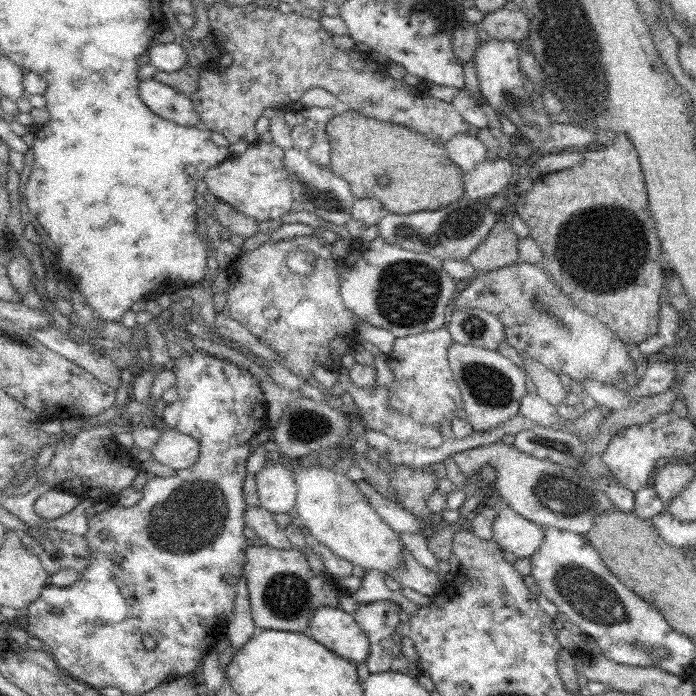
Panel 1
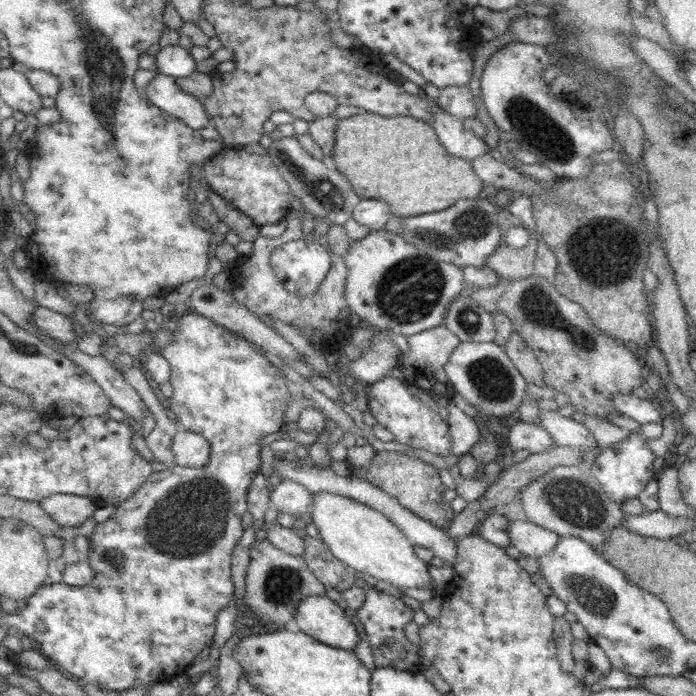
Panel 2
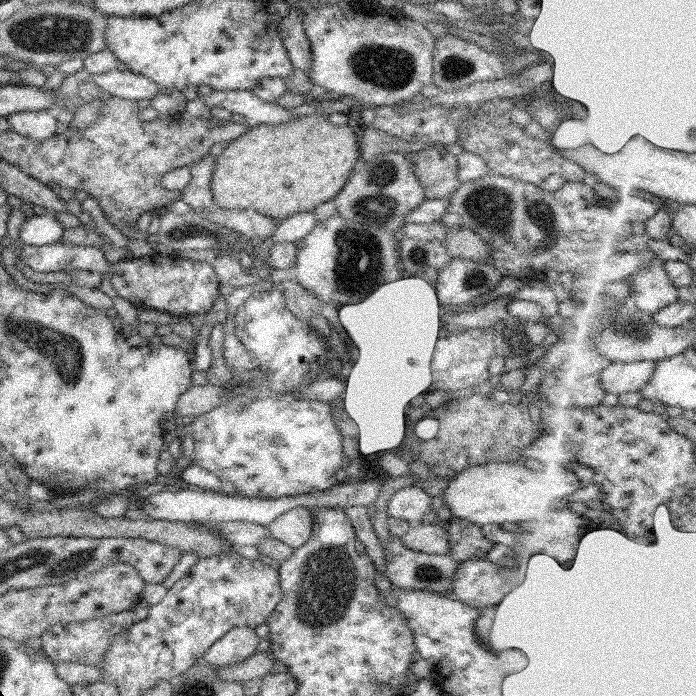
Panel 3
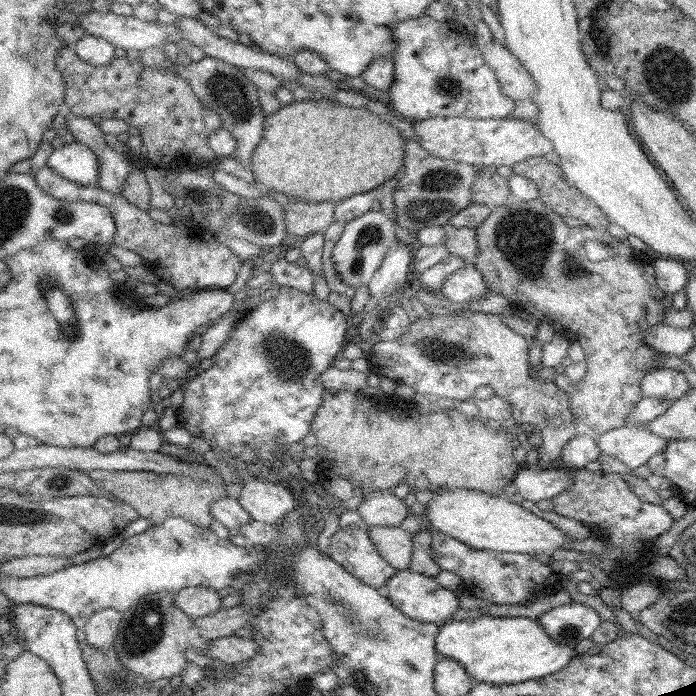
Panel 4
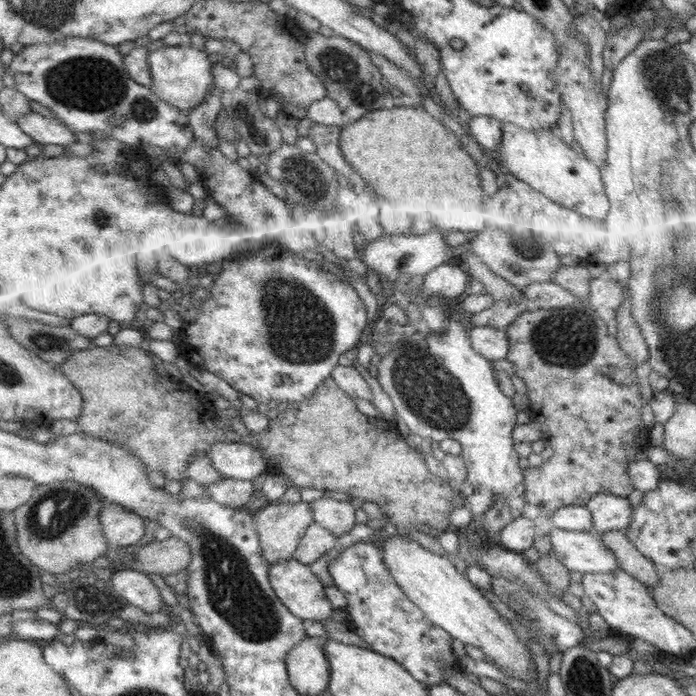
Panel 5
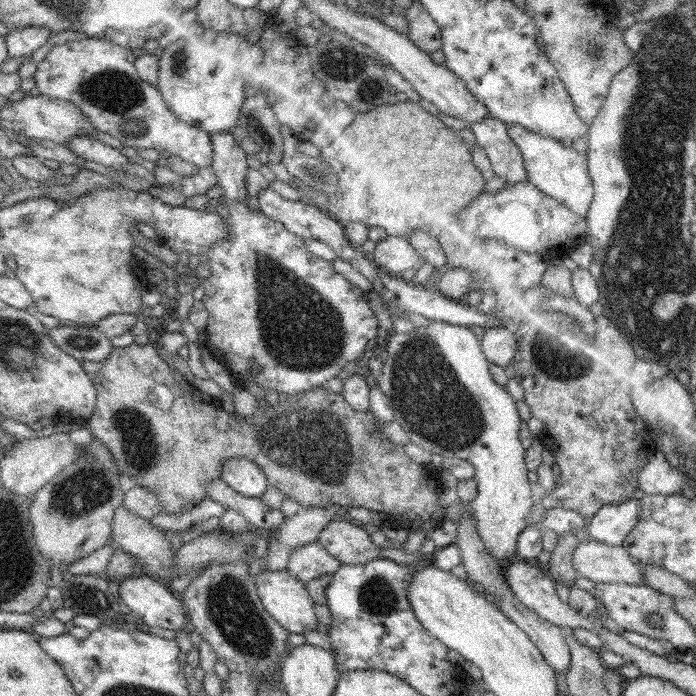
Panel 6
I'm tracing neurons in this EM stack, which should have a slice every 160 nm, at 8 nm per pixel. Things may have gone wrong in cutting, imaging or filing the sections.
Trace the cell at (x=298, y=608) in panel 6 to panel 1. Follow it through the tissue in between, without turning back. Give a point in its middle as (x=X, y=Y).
(x=335, y=629)

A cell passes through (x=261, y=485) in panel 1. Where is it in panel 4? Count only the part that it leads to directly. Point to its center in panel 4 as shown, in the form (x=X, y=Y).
(x=377, y=508)

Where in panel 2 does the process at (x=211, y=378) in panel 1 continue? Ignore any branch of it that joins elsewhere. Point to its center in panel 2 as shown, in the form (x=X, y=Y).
(x=163, y=564)

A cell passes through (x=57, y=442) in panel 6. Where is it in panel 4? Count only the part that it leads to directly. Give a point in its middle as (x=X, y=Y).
(x=101, y=631)

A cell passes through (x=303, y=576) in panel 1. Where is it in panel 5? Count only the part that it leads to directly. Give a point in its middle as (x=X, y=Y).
(x=281, y=527)

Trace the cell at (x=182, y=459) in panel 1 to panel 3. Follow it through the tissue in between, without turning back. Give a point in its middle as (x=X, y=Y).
(x=294, y=527)

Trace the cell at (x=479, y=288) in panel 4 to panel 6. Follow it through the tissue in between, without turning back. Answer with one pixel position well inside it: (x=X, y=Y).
(x=499, y=346)

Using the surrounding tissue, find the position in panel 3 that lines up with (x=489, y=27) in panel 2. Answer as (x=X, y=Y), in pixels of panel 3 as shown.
(x=263, y=13)

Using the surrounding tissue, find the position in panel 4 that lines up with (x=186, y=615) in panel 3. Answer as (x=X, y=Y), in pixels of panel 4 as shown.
(x=143, y=565)

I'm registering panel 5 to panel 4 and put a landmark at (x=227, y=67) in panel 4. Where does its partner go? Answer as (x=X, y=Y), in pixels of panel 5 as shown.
(x=358, y=54)

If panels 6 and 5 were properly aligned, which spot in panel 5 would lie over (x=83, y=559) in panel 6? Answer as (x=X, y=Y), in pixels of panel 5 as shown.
(x=83, y=562)

